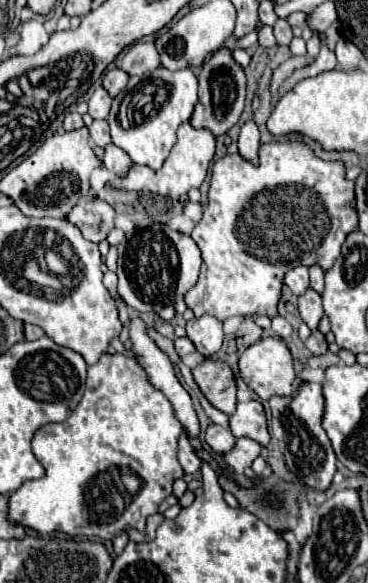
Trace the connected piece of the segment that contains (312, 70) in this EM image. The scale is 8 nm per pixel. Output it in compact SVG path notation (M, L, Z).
M314 31L313 33L317 35L321 41L319 57L315 59L315 63L313 63L311 67L305 67L305 69L301 69L301 71L295 71L293 77L287 79L287 83L285 83L285 87L279 91L279 95L287 93L299 79L313 77L313 75L317 75L317 73L321 73L321 71L325 71L325 69L333 69L333 67L335 67L335 63L337 63L337 61L335 61L335 53L329 49L324 33L318 31Z

